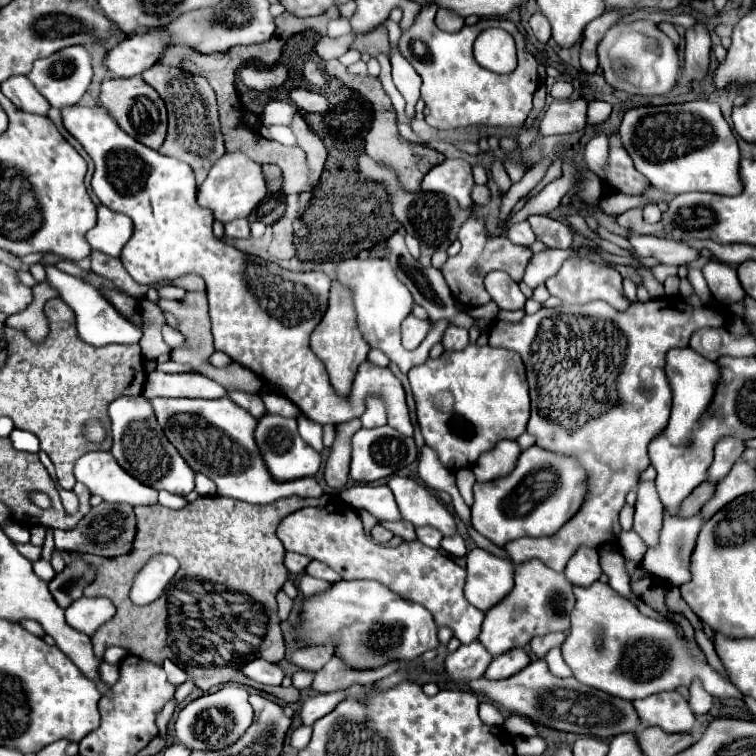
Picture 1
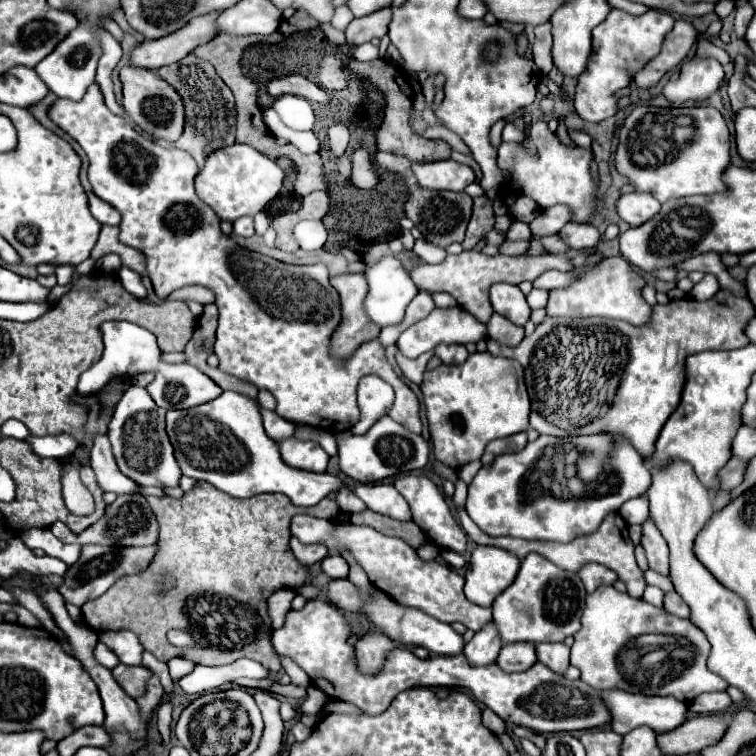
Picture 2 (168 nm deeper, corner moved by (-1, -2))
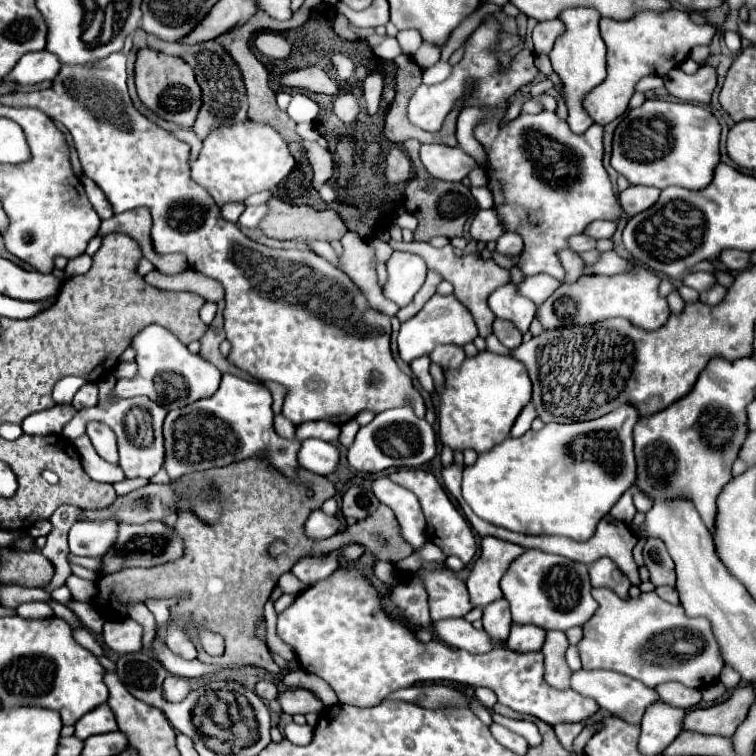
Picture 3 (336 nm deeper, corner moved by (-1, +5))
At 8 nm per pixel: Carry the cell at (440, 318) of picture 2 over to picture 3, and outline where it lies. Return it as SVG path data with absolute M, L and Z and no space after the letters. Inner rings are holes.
M434 294L414 318L410 318L408 322L404 322L400 326L398 352L400 352L400 358L404 362L410 362L418 356L430 354L438 344L464 346L464 344L472 342L476 336L478 336L478 328L476 328L476 322L474 322L472 314L468 312L468 308L464 304L460 304L452 294L450 296Z

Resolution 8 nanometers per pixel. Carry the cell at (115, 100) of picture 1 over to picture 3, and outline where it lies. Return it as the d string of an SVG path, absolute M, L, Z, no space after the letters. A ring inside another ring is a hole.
M150 48L138 50L134 64L134 82L140 102L150 112L154 112L158 118L166 122L174 122L184 128L192 126L196 118L196 110L200 110L200 88L196 84L192 68L186 66L180 58L160 54Z

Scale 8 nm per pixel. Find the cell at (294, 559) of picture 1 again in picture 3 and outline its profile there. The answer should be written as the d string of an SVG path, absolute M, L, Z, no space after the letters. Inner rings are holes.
M314 510L304 524L304 532L308 538L324 540L324 538L330 538L332 534L336 534L340 524L342 522L338 516L326 516L322 510Z

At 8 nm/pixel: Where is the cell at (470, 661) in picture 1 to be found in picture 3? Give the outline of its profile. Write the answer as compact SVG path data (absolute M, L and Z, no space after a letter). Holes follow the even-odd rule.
M496 600L484 608L482 616L484 630L494 642L506 642L508 638L508 626L512 626L510 614L508 614L508 602Z

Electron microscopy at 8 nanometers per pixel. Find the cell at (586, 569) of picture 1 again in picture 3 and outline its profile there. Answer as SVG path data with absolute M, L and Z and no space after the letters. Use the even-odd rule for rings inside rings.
M600 558L594 564L590 564L588 574L590 574L590 582L592 582L594 588L606 586L606 588L612 588L618 596L628 596L630 582L618 570L618 566L610 562L610 558Z

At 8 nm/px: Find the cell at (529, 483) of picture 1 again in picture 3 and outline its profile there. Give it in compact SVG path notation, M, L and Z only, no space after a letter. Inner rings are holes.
M624 404L596 420L576 424L546 424L540 432L528 430L520 438L508 438L492 450L482 452L474 466L464 468L464 500L478 518L512 532L556 534L574 540L588 540L592 538L596 524L636 482L636 460L632 444L632 428L636 422L636 410Z

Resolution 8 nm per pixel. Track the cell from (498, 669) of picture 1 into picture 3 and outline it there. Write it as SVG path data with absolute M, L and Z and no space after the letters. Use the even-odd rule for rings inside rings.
M512 626L506 646L514 652L536 652L542 648L546 632L538 626Z

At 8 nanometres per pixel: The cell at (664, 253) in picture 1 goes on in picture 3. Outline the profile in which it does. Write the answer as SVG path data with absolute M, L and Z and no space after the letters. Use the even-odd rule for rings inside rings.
M724 250L720 252L718 260L728 268L728 270L744 270L750 266L750 252L740 252L740 250Z

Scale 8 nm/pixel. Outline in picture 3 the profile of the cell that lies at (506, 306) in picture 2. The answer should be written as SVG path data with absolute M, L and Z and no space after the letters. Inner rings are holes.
M512 282L496 288L490 294L488 304L490 304L492 312L498 318L510 320L512 324L516 324L516 328L520 332L526 332L530 328L530 322L532 322L532 318L536 314L534 302L528 300L528 298L524 298L524 296L520 296L516 284L512 284Z

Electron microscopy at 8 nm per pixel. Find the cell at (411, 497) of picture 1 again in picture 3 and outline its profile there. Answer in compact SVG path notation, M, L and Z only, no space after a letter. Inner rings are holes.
M400 468L396 472L390 474L390 480L408 488L410 492L416 494L416 498L420 500L422 512L426 516L426 530L428 530L428 538L438 544L446 556L454 554L458 558L464 560L464 564L468 564L472 560L472 556L476 554L476 540L472 534L470 524L466 522L466 518L454 508L454 504L450 502L450 498L446 496L444 488L440 486L440 482L434 478L434 474L420 470L420 468Z

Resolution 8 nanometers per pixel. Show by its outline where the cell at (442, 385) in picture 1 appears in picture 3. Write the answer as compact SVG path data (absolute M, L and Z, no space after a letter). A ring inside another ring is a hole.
M488 350L478 352L476 356L470 356L462 362L460 368L456 370L444 370L444 388L438 394L440 406L438 406L438 434L442 446L450 446L452 450L476 450L486 452L492 446L504 442L508 438L508 430L512 428L514 420L522 412L522 408L530 402L530 378L522 362L514 360L512 356L500 356L492 354Z

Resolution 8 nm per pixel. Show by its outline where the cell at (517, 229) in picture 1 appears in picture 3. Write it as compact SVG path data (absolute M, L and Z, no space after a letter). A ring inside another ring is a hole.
M578 234L578 236L568 238L568 248L570 248L570 250L574 250L574 252L594 250L594 244L596 244L596 240L594 240L594 238L588 238L586 234Z

